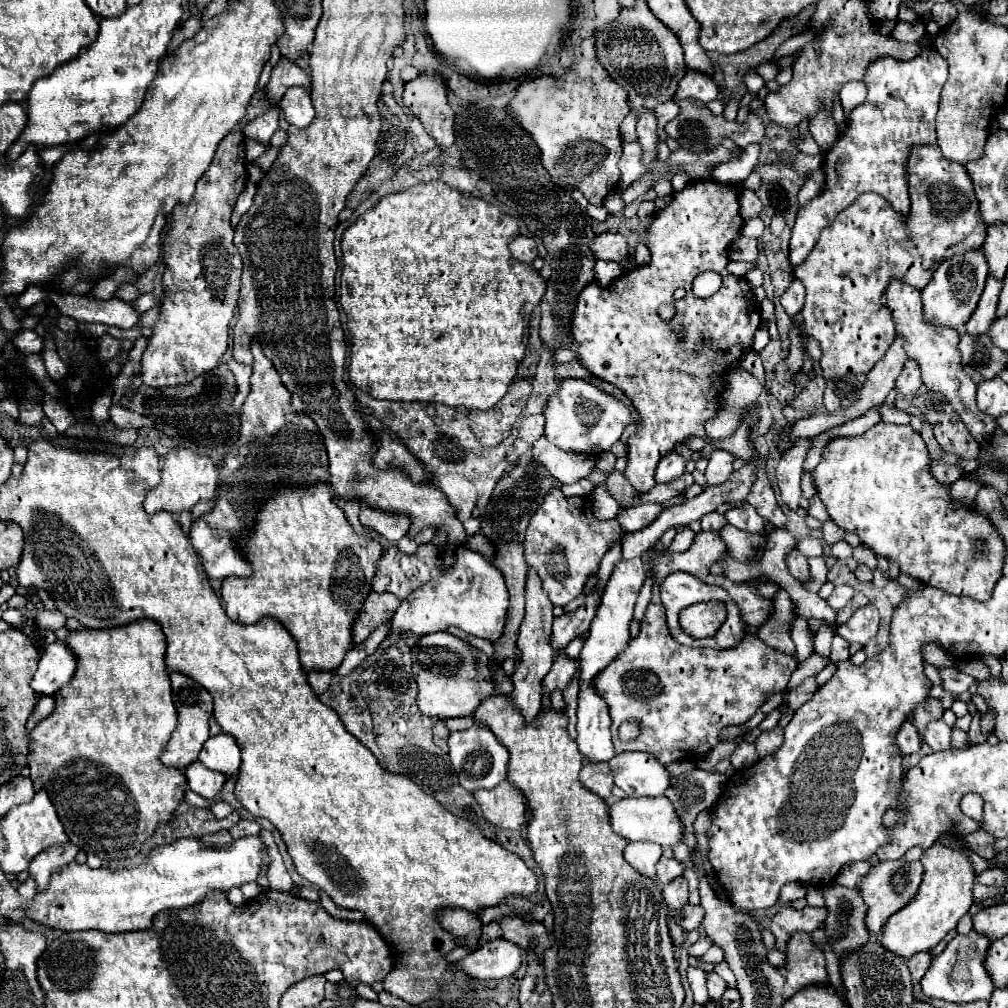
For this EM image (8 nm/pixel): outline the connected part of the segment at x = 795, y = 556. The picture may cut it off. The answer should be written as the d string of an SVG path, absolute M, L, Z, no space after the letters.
M796 548L788 554L786 562L788 562L788 570L792 572L794 578L798 578L798 580L806 578L806 558Z

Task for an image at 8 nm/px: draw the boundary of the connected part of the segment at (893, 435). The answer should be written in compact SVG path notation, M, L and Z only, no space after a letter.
M878 422L876 426L872 426L866 434L862 436L852 436L852 438L836 438L834 442L830 442L826 448L824 448L824 454L822 454L822 462L814 468L812 472L814 476L814 484L818 488L818 496L820 500L826 504L826 510L830 514L830 518L846 532L856 532L862 540L862 544L866 544L868 548L872 548L876 554L880 556L886 556L886 558L892 558L898 562L900 570L906 572L908 576L916 578L918 582L924 582L924 584L930 584L934 588L940 588L940 590L946 590L950 594L956 594L956 596L970 596L974 600L988 600L990 598L990 592L994 588L994 584L998 582L998 578L1002 576L1002 556L1004 556L1004 544L1002 544L1002 538L1000 534L994 530L994 526L988 522L988 518L976 514L972 508L952 508L952 504L948 502L948 492L944 492L944 488L934 480L934 476L930 474L930 458L928 458L928 450L926 450L926 444L922 440L922 436L912 430L912 426L896 426L896 424L884 424L884 422Z

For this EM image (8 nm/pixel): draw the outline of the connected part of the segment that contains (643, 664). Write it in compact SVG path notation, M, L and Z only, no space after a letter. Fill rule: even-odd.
M702 530L694 536L694 542L686 552L670 554L668 550L656 550L648 560L654 586L646 616L640 622L640 634L632 638L626 650L620 652L594 680L596 690L608 702L612 718L612 742L618 752L650 752L662 764L670 764L674 760L700 762L720 742L724 728L748 722L770 696L786 690L792 672L798 668L796 654L770 648L758 638L758 628L772 612L772 600L762 598L758 590L770 580L766 576L758 576L750 582L738 584L730 582L726 576L712 576L710 566L720 564L726 558L730 558L730 552L722 538ZM674 570L684 570L708 584L718 584L728 590L730 598L738 604L740 614L744 614L746 632L738 646L724 650L686 648L670 636L658 588L666 574ZM630 718L640 722L640 734L632 742L622 742L618 728Z

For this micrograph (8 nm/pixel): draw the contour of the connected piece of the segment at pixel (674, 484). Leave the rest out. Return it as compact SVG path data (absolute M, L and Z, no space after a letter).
M686 472L678 480L672 480L672 482L666 482L666 484L656 484L652 490L642 494L642 502L666 502L674 496L680 496L680 492L684 492L690 484L694 484L694 478Z

